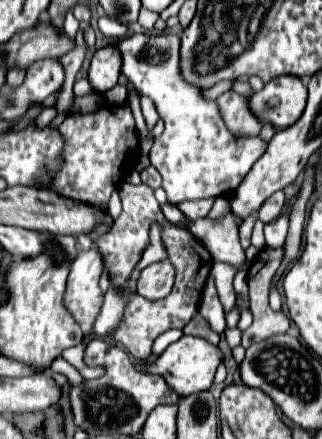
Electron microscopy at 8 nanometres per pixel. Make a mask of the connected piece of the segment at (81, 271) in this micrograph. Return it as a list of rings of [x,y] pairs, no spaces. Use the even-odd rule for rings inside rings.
[[[94,248],[88,252],[80,252],[70,264],[64,308],[74,316],[84,334],[92,334],[92,322],[104,300],[98,286],[102,270],[102,256]]]

